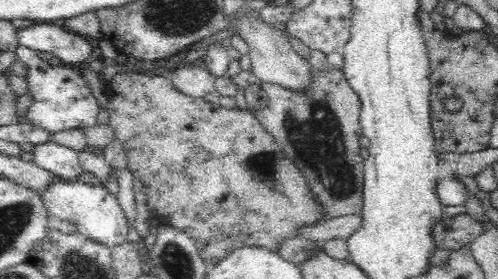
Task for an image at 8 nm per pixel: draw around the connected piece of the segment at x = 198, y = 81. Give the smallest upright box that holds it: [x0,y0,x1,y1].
[170,66,216,98]

